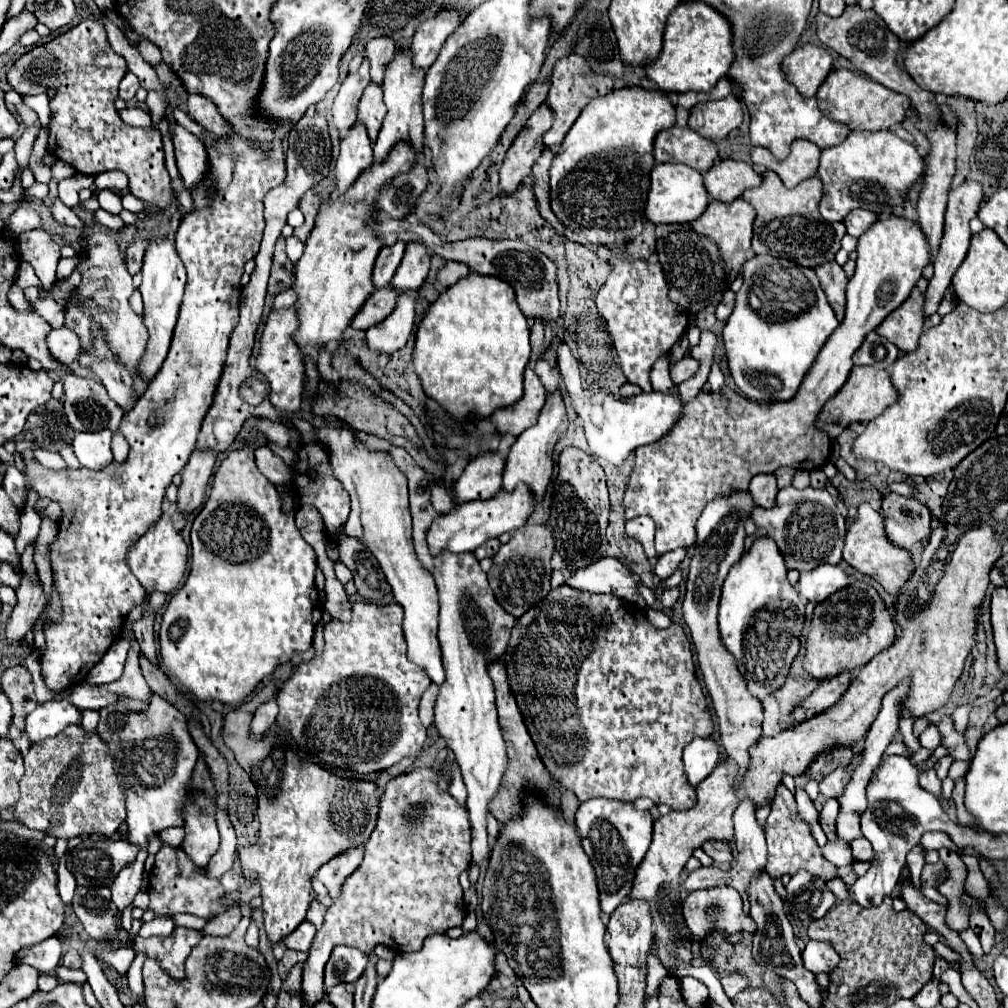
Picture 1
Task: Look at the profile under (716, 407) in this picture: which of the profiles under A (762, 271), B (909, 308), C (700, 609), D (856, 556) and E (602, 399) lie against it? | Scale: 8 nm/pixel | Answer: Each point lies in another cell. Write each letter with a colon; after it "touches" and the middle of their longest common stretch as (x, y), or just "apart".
A: touches (801, 381)
B: touches (895, 309)
C: touches (707, 503)
D: apart
E: touches (663, 435)

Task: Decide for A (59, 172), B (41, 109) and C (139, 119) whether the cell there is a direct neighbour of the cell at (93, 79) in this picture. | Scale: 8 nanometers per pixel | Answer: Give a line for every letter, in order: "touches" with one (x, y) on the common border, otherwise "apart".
A: touches (68, 164)
B: touches (51, 114)
C: touches (130, 124)

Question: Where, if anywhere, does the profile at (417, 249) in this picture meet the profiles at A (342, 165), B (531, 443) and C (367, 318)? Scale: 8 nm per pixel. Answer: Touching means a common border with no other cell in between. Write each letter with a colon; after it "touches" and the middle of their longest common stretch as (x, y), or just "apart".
A: apart
B: apart
C: touches (395, 288)

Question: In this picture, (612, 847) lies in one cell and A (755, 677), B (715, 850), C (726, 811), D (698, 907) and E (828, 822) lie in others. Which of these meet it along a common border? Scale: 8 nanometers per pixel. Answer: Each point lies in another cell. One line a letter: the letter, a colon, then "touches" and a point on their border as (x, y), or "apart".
A: apart
B: apart
C: touches (642, 860)
D: apart
E: apart

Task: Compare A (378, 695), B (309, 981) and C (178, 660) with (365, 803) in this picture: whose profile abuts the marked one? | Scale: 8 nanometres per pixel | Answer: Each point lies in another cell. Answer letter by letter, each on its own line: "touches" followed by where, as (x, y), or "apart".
A: touches (286, 733)
B: touches (376, 818)
C: touches (241, 703)

